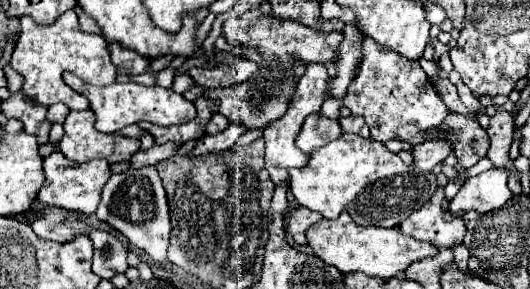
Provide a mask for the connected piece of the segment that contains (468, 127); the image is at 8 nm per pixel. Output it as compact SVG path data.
M449 112L447 120L443 120L439 128L431 128L431 132L427 132L425 138L429 140L439 132L443 132L445 140L451 144L451 152L455 154L455 158L463 168L471 168L487 154L489 136L479 126L477 116L463 116L459 112Z

